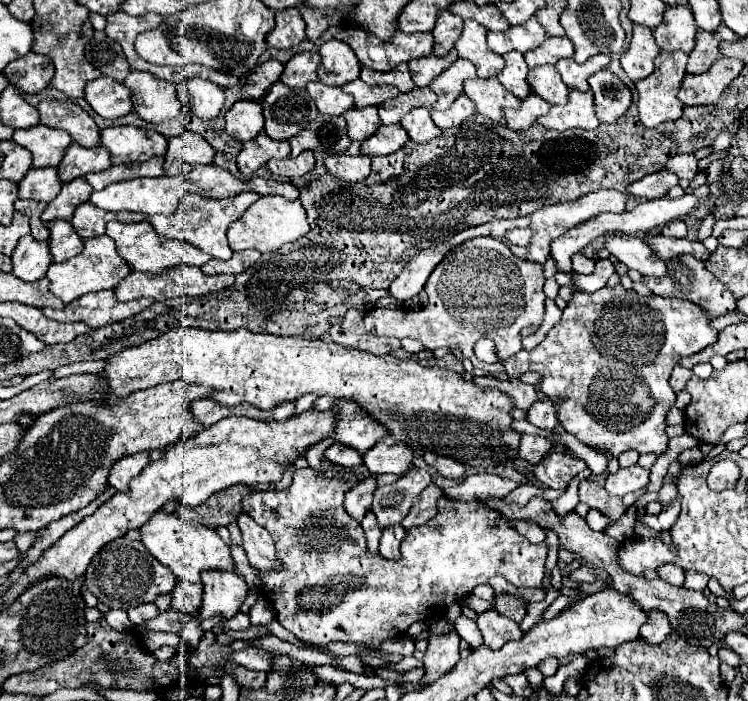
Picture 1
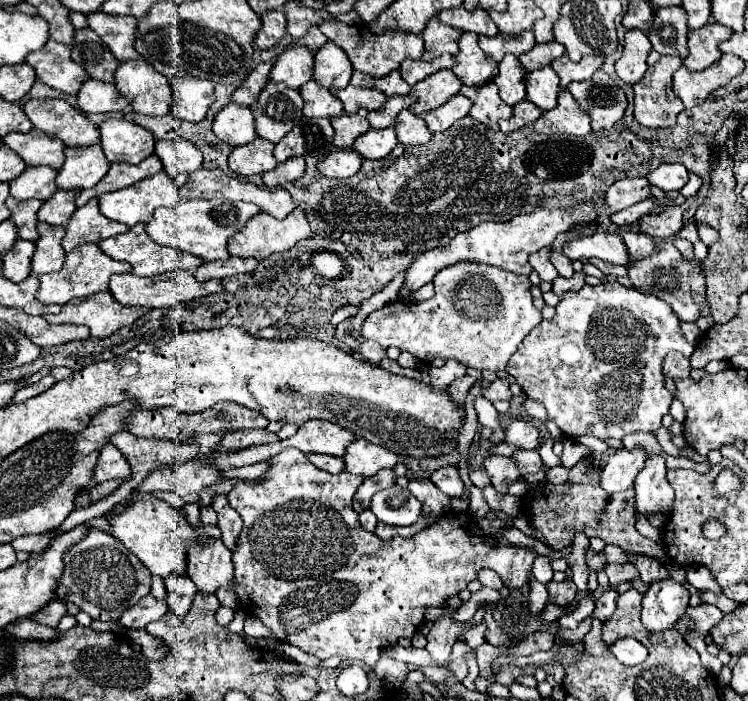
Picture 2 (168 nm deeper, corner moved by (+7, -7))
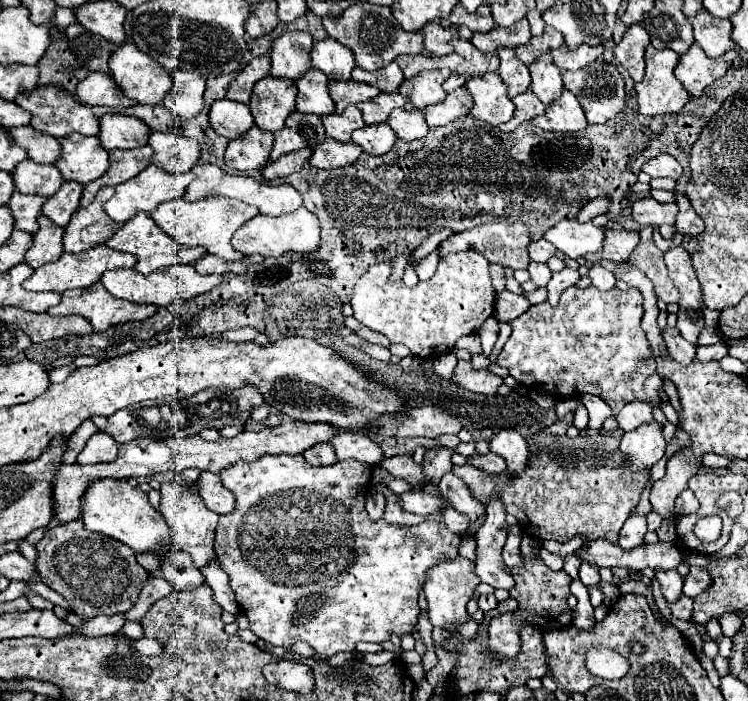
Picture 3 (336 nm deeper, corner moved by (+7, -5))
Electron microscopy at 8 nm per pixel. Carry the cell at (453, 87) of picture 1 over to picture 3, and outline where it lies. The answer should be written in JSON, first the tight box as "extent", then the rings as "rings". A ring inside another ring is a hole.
{"extent":[399,69,451,109],"rings":[[[429,69],[419,75],[405,79],[399,87],[399,93],[409,99],[413,109],[425,109],[431,103],[439,103],[445,97],[443,81],[451,75],[449,69]]]}

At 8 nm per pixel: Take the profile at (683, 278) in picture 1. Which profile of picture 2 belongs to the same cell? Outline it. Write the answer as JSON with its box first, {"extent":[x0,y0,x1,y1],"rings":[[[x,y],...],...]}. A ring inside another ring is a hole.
{"extent":[629,241,709,323],"rings":[[[657,241],[657,247],[659,251],[655,255],[635,261],[635,267],[629,267],[629,279],[633,281],[635,289],[667,301],[681,321],[695,323],[701,317],[701,309],[709,307],[701,265],[697,259],[687,261],[669,241]]]}

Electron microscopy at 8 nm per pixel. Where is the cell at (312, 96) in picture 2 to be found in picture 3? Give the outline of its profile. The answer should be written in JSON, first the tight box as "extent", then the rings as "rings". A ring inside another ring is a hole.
{"extent":[297,67,335,117],"rings":[[[311,67],[303,77],[297,79],[297,111],[301,113],[315,113],[319,117],[335,113],[335,103],[327,89],[325,73]]]}

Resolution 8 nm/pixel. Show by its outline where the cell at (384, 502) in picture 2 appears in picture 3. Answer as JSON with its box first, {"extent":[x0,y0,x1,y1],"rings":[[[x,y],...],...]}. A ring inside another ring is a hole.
{"extent":[401,491,443,515],"rings":[[[425,491],[403,493],[401,503],[403,503],[405,511],[417,513],[417,515],[431,515],[435,511],[441,511],[441,507],[443,507],[443,501],[437,495],[431,495]]]}

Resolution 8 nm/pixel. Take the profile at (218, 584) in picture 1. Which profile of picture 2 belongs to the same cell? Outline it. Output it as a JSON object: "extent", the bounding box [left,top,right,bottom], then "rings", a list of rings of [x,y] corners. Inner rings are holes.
{"extent":[187,539,233,591],"rings":[[[201,539],[201,545],[191,547],[187,559],[187,575],[197,585],[199,591],[233,591],[231,551],[223,547],[221,539]]]}

